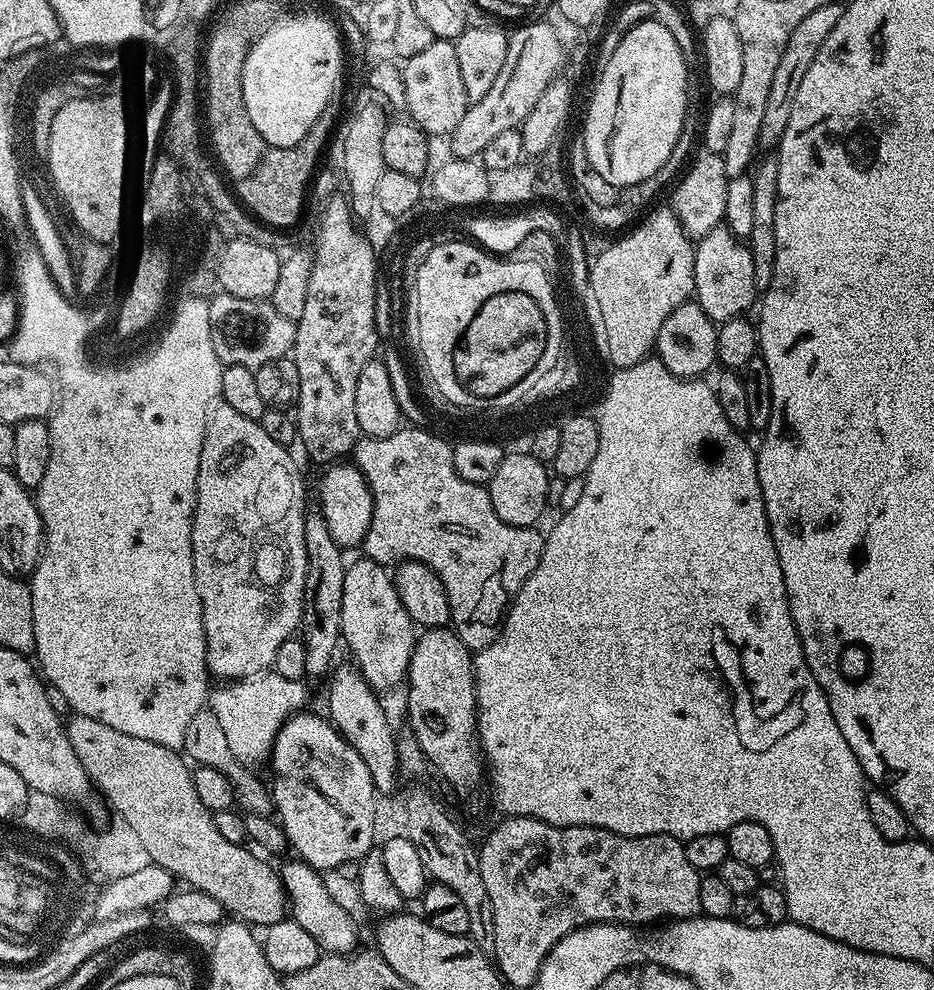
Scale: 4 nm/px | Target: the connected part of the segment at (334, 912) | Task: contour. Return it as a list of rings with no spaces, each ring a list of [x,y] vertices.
[[[291,858],[284,865],[279,865],[278,873],[281,885],[284,888],[287,907],[290,909],[291,919],[298,922],[298,926],[302,926],[302,930],[306,930],[306,934],[310,934],[310,938],[314,938],[318,942],[321,953],[331,954],[334,956],[346,956],[349,952],[357,951],[358,944],[356,939],[359,938],[360,932],[356,929],[356,920],[328,893],[328,888],[324,885],[324,880],[319,871],[311,868],[305,860],[299,858]]]

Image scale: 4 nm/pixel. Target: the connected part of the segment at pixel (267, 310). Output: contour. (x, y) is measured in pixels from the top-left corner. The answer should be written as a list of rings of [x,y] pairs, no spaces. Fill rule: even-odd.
[[[223,290],[217,293],[216,297],[208,300],[208,309],[210,310],[210,338],[214,342],[214,354],[218,354],[221,364],[246,366],[254,370],[258,366],[266,366],[266,362],[274,362],[274,358],[282,358],[291,353],[296,341],[296,322],[280,314],[268,300],[234,298]]]

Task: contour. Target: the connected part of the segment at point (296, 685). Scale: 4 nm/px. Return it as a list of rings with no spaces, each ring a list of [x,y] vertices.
[[[275,670],[261,672],[260,675],[247,680],[234,680],[219,685],[220,689],[212,696],[210,708],[218,716],[218,723],[222,726],[222,731],[229,742],[229,750],[241,763],[256,766],[259,760],[269,759],[272,744],[276,741],[276,736],[282,730],[284,723],[307,705],[304,703],[308,700],[308,692],[304,686],[306,686],[304,680],[282,678],[282,674],[278,674]]]

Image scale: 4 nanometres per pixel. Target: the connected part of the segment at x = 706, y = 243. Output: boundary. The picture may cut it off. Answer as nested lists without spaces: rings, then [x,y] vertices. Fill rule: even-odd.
[[[727,226],[710,230],[694,244],[694,300],[711,320],[723,322],[744,316],[747,308],[757,303],[752,249],[741,242]]]

